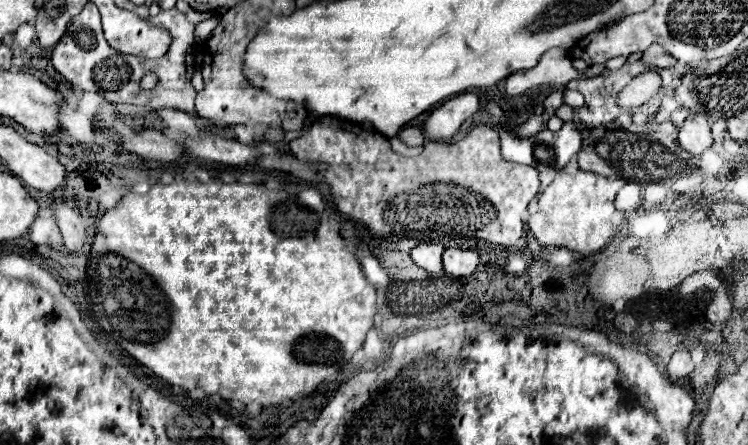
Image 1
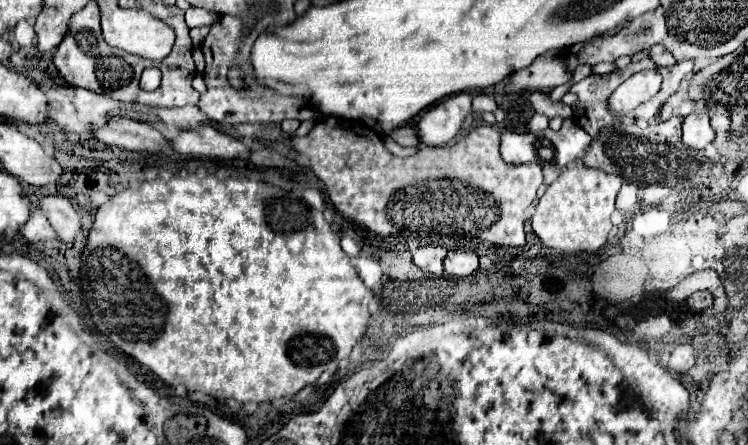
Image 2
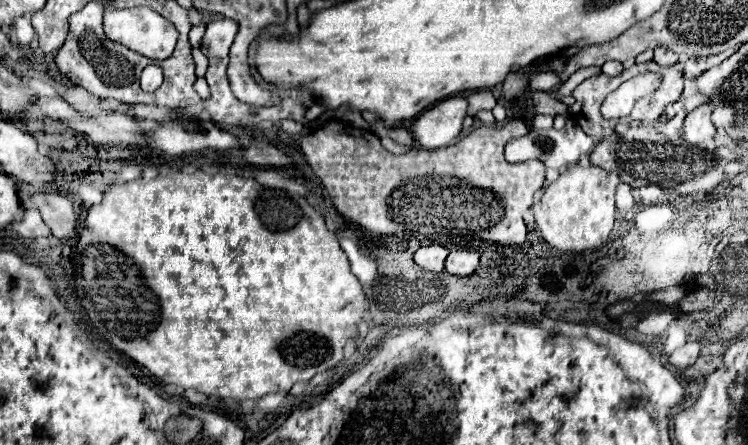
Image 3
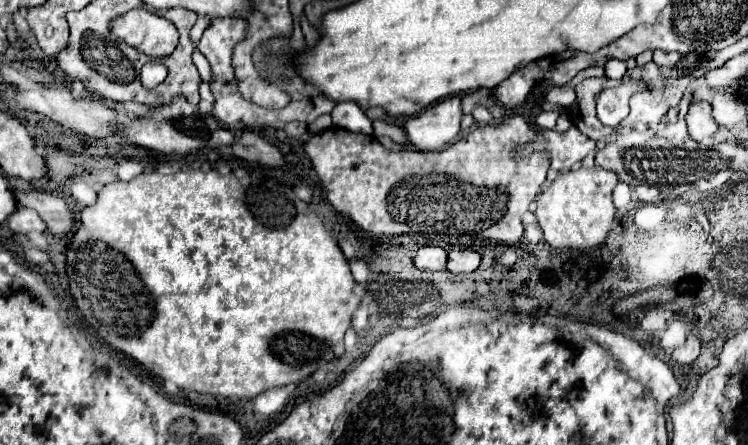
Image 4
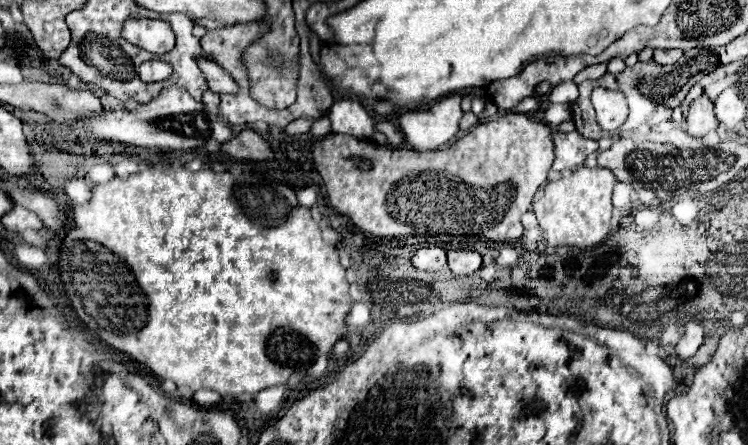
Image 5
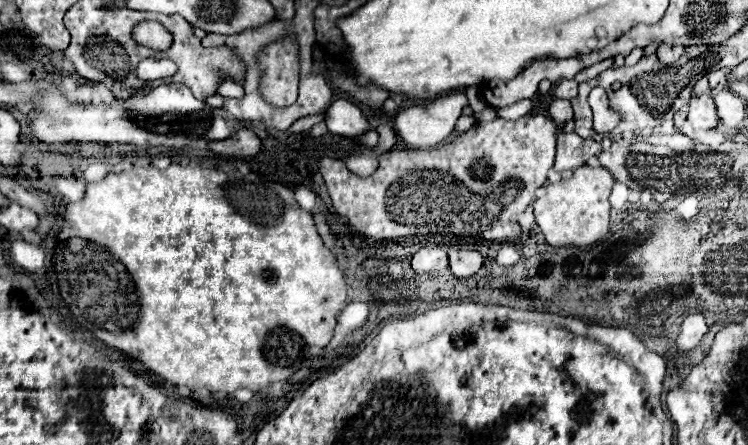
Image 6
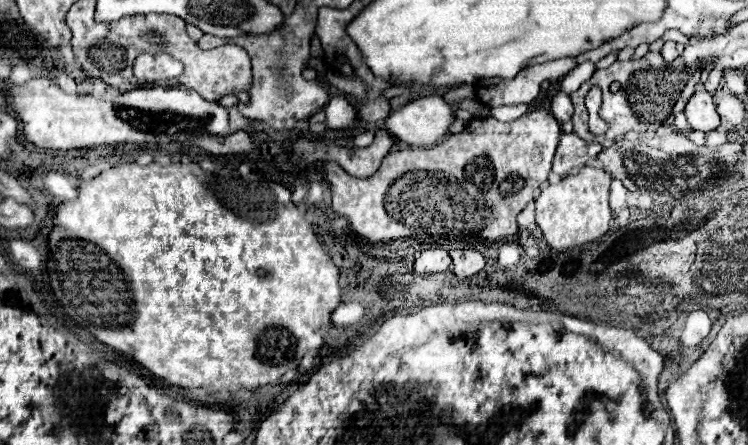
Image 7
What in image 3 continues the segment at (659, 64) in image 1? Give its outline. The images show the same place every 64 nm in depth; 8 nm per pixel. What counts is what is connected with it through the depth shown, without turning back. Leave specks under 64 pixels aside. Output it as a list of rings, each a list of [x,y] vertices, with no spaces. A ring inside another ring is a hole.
[[[658,46],[658,48],[654,48],[654,62],[660,64],[660,66],[672,66],[672,64],[678,62],[678,56],[672,50]]]

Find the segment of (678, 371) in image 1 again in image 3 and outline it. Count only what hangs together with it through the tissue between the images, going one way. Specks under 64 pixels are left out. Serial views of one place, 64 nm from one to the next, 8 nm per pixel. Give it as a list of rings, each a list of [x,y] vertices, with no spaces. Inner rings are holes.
[[[688,342],[688,344],[684,344],[682,348],[678,348],[678,350],[672,352],[670,364],[676,366],[676,368],[680,368],[680,370],[684,370],[684,368],[688,368],[688,366],[692,366],[692,364],[696,362],[698,352],[700,352],[698,342]]]

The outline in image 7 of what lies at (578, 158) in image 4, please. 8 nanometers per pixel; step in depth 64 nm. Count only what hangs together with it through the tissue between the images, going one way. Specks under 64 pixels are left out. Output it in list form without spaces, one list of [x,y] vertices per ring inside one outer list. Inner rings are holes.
[[[562,134],[554,154],[552,170],[560,176],[566,176],[568,172],[572,172],[572,168],[582,168],[598,152],[602,152],[600,144],[586,142],[576,134]]]

